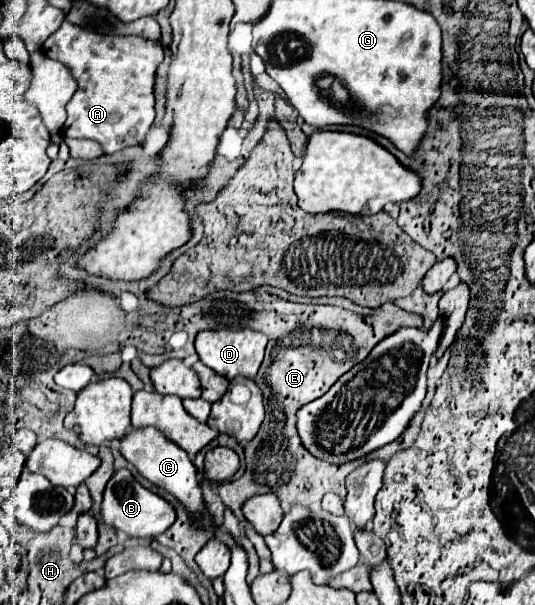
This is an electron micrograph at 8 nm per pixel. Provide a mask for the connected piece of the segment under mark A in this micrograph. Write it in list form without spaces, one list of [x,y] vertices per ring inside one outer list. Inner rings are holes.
[[[63,22],[43,42],[43,52],[67,64],[79,84],[67,104],[67,122],[63,128],[67,138],[95,140],[105,154],[143,142],[155,120],[155,74],[165,56],[161,40],[147,42],[139,36],[101,36]]]

